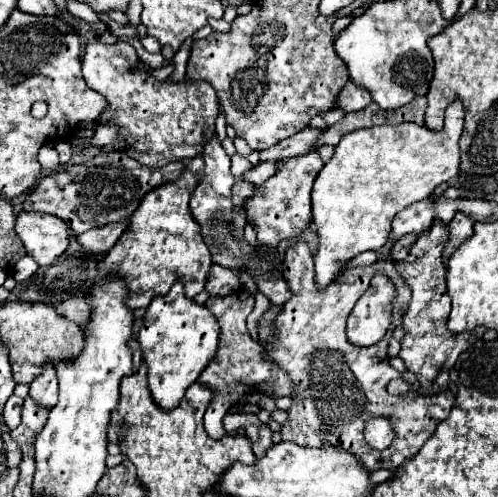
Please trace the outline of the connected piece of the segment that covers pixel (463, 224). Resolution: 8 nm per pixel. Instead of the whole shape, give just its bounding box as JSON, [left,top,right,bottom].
[442,213,474,265]

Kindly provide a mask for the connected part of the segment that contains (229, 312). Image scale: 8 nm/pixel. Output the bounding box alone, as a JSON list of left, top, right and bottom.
[198,291,292,439]

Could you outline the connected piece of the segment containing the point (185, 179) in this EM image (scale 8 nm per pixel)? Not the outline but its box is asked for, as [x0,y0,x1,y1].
[104,171,212,309]

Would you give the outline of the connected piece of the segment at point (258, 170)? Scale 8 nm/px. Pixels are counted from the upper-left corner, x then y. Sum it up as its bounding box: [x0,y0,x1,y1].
[242,161,278,183]

